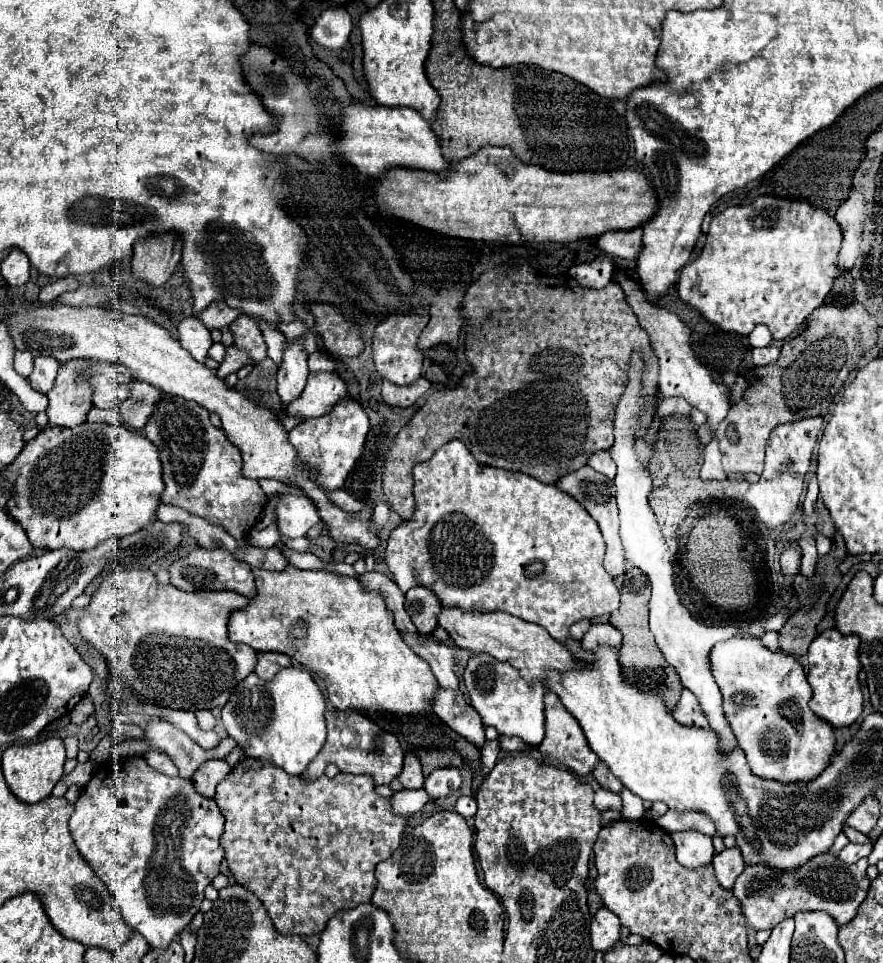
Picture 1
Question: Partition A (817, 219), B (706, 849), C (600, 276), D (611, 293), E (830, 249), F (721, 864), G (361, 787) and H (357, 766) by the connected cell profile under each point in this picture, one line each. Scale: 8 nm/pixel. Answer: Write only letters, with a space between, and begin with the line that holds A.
A E
B
C
D
F
G
H

